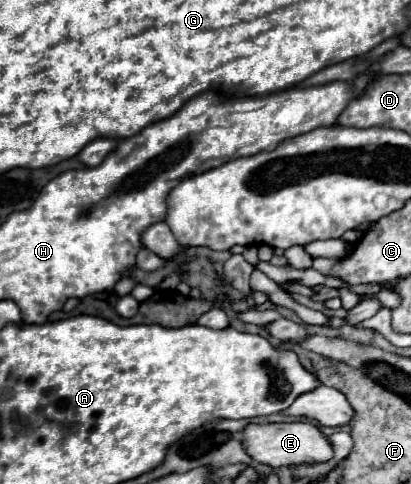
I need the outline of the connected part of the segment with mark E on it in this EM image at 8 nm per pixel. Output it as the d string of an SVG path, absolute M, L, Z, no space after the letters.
M249 423L243 429L243 445L245 451L259 463L265 463L269 467L281 467L281 465L301 465L301 463L319 463L327 461L333 455L333 449L327 441L327 437L311 423L265 423L255 425Z

